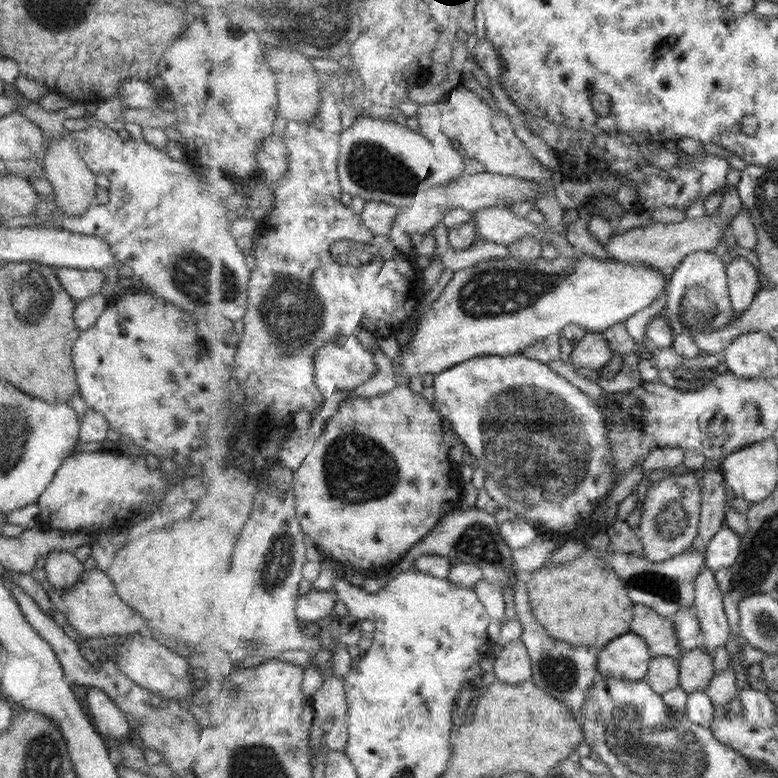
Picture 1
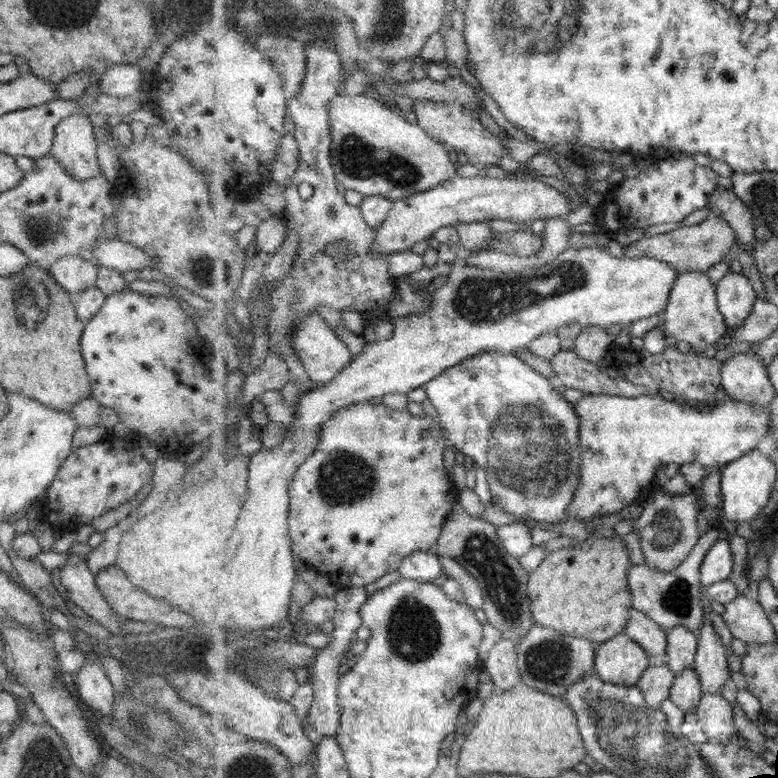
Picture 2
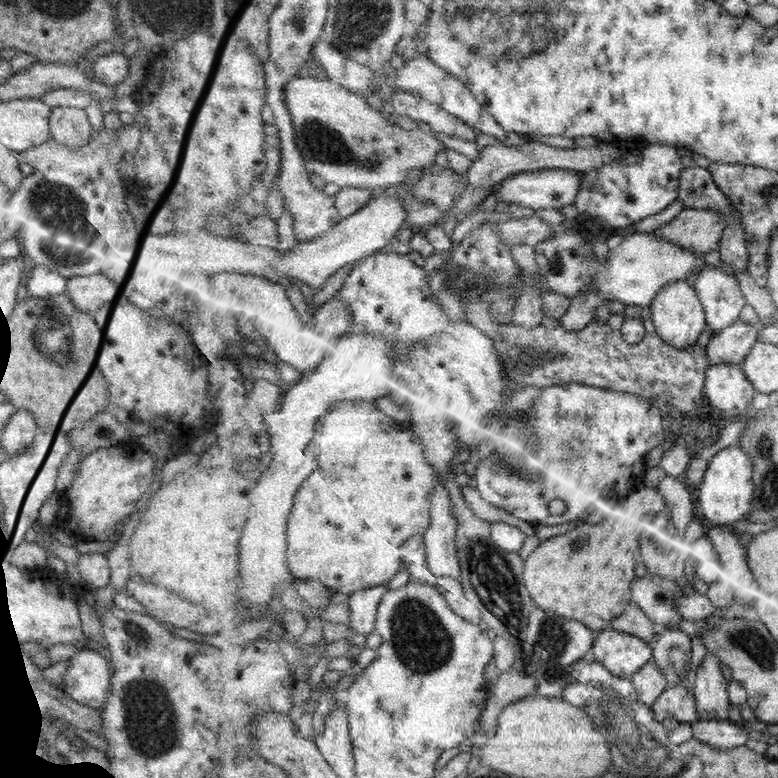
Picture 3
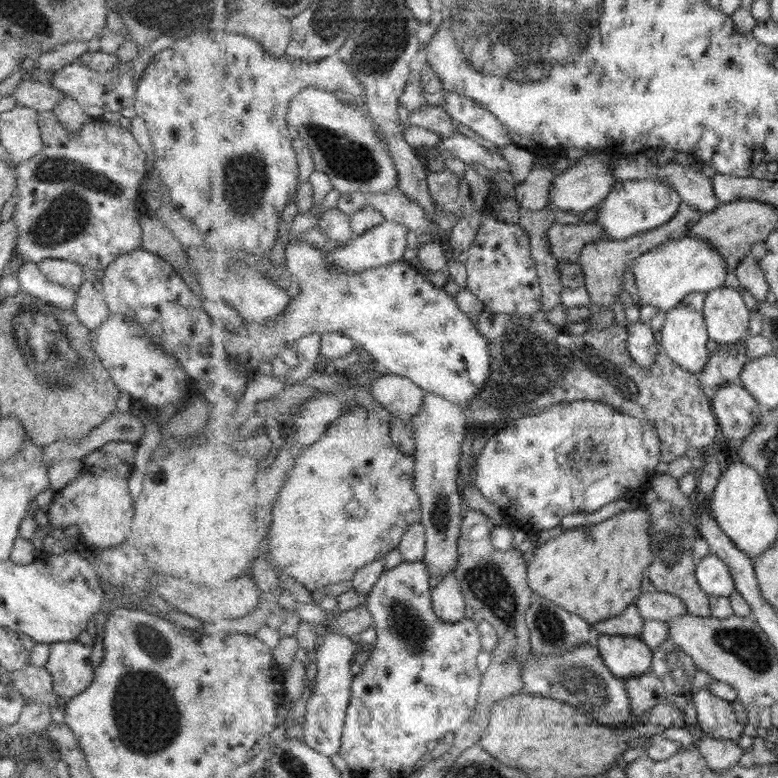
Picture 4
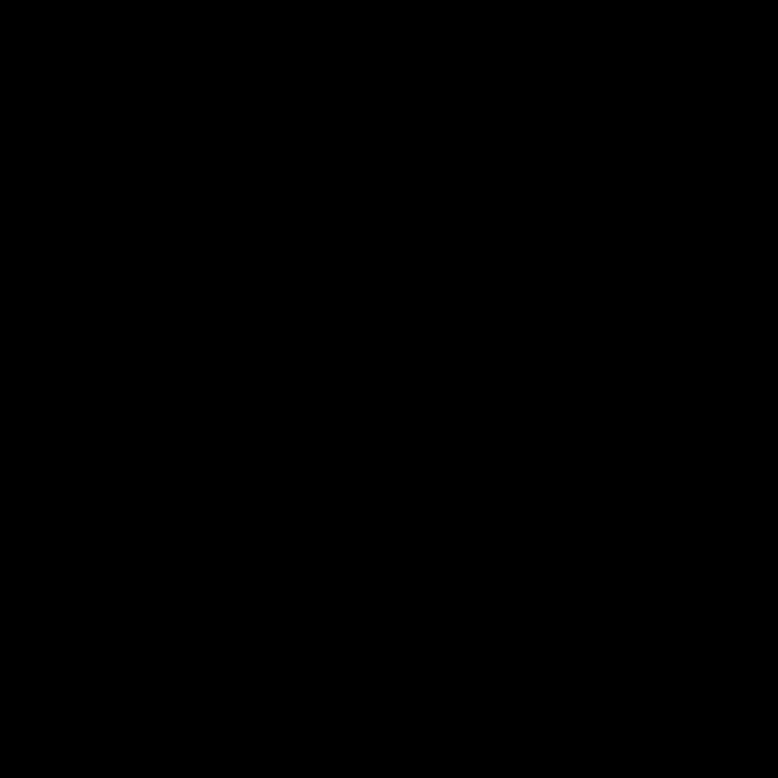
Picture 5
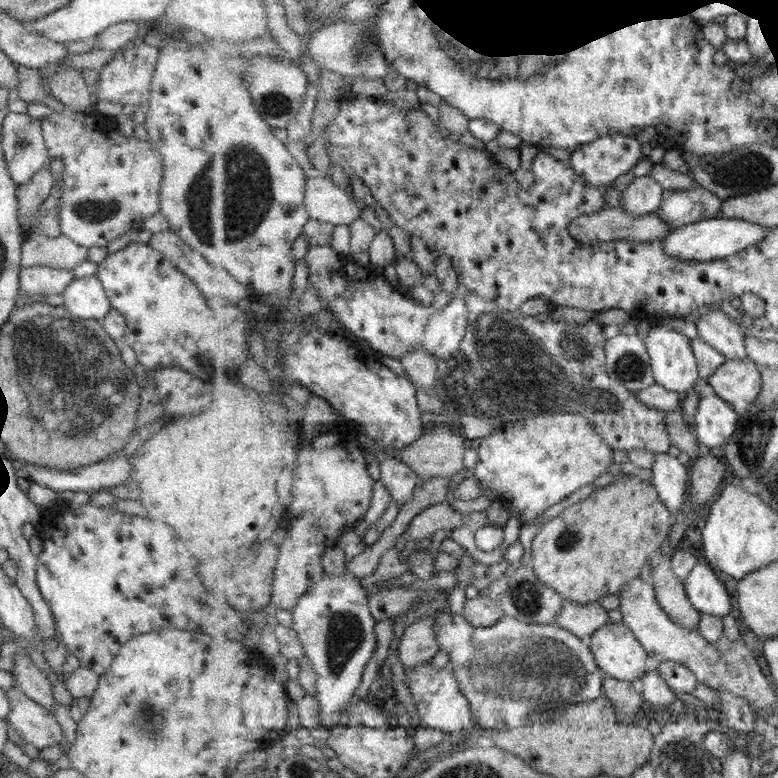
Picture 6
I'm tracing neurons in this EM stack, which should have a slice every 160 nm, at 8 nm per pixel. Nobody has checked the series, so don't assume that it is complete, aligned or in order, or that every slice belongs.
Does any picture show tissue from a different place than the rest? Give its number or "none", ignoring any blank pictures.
none

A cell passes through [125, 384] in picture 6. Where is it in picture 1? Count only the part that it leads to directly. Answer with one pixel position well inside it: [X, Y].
[17, 324]

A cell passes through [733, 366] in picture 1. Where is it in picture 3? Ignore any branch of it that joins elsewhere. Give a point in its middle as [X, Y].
[730, 392]

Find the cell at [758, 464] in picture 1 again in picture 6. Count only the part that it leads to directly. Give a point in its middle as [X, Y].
[743, 534]

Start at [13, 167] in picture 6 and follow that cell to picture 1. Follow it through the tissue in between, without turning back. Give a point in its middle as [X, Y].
[14, 138]

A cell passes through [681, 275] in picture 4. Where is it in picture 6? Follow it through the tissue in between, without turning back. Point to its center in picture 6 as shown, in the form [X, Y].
[713, 239]

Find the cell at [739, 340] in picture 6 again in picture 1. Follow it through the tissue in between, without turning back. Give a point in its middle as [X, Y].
[745, 281]

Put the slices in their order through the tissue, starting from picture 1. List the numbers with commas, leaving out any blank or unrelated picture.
1, 2, 3, 4, 6

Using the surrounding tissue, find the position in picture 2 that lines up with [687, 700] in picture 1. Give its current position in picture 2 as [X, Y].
[684, 707]

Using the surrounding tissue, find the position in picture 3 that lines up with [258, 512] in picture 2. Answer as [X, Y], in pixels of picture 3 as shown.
[266, 519]

